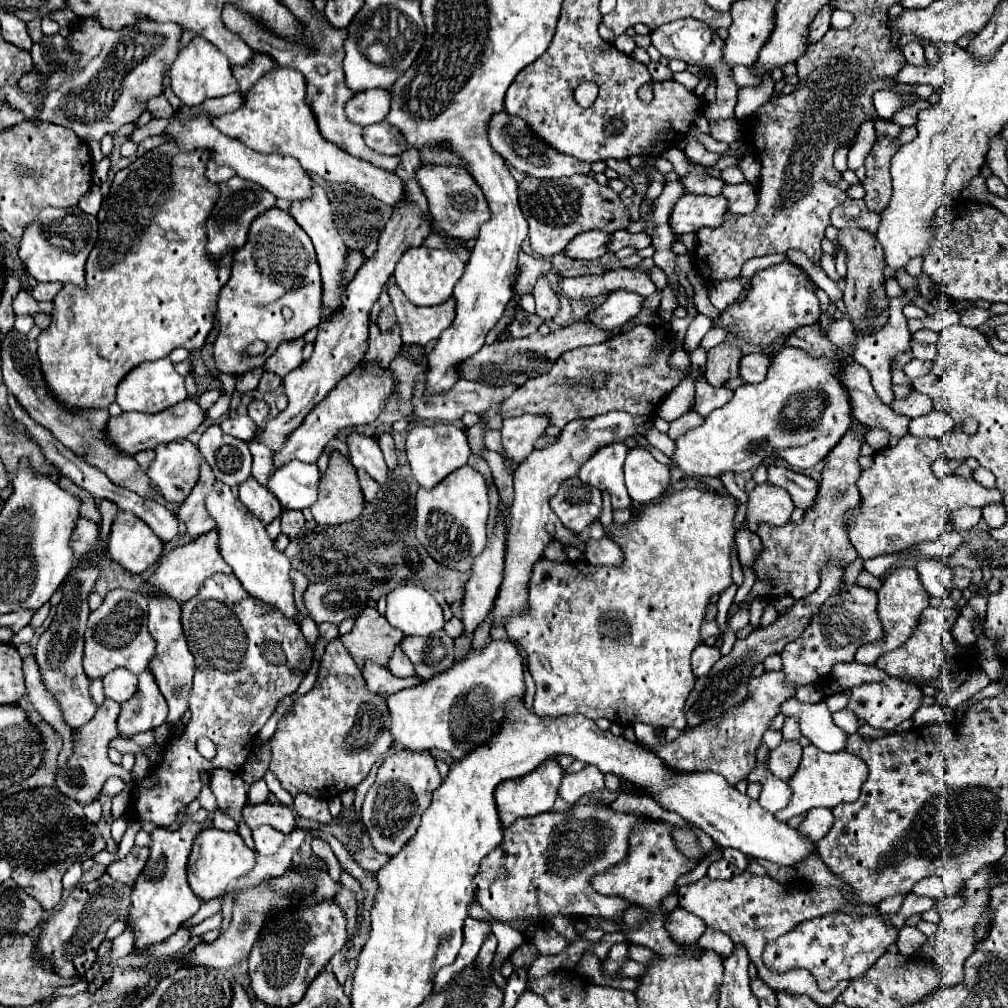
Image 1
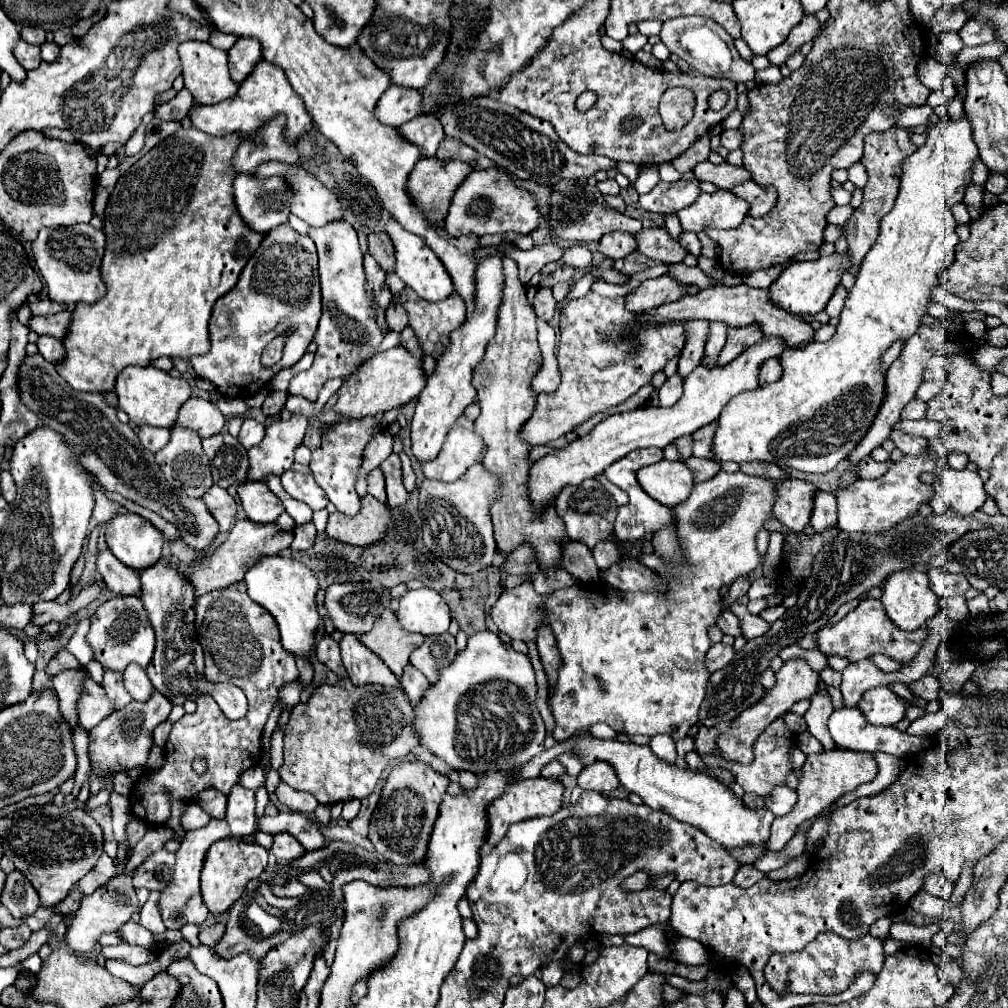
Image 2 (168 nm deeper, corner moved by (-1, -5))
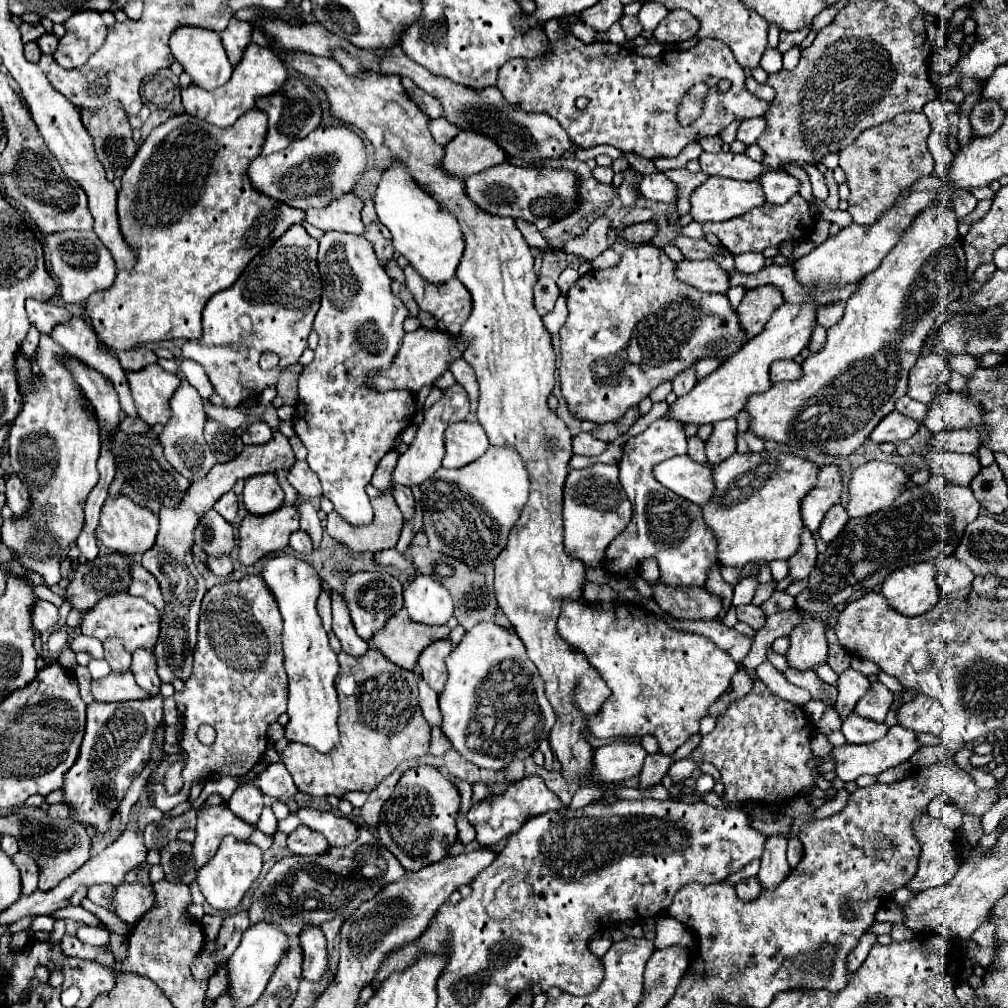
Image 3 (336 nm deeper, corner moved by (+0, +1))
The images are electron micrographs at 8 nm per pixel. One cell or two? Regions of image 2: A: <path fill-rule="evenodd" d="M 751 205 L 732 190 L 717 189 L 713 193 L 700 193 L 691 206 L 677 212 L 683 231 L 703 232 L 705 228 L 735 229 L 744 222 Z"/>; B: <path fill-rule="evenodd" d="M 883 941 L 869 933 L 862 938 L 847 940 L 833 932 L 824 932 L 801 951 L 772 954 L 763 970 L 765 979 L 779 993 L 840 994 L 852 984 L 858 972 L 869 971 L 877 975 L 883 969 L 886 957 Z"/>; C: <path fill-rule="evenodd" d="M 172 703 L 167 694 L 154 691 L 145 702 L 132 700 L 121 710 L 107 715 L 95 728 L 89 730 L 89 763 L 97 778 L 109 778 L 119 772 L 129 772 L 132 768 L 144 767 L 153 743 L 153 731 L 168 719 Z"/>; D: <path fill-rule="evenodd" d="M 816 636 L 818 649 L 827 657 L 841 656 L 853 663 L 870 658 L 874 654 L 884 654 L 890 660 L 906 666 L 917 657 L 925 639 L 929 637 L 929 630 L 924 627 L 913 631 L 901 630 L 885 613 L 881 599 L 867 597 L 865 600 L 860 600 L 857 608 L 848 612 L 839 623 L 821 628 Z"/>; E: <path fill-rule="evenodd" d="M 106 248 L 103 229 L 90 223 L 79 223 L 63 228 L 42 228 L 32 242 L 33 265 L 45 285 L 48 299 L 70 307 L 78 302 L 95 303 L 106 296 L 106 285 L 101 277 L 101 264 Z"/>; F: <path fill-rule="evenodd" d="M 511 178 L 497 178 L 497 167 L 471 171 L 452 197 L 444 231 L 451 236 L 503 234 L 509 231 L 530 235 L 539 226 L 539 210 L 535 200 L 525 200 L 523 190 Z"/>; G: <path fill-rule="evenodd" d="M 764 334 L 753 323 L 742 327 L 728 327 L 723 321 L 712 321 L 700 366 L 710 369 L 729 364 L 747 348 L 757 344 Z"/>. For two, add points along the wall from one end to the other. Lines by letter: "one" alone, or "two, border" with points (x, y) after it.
A: one
B: one
C: one
D: one
E: one
F: one
G: two, border (728, 327), (725, 343), (717, 359), (718, 364)

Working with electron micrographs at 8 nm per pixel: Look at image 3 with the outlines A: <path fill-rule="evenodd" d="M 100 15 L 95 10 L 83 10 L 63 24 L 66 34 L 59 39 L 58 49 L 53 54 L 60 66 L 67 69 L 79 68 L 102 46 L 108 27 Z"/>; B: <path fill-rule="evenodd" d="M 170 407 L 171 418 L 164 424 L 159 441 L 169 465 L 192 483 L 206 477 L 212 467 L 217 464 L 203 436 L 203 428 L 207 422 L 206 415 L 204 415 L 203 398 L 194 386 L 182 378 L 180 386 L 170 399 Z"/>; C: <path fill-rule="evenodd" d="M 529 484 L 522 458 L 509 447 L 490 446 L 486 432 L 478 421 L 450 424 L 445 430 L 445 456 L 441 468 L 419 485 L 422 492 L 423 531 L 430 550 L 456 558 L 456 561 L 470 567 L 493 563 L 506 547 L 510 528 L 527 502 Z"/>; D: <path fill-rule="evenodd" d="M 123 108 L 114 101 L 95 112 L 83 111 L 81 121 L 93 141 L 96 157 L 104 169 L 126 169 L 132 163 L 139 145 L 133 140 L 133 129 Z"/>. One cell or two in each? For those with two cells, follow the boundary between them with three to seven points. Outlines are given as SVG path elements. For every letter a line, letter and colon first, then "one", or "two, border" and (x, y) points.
A: one
B: one
C: two, border (489, 445), (482, 455), (469, 464), (457, 468), (441, 467)
D: one

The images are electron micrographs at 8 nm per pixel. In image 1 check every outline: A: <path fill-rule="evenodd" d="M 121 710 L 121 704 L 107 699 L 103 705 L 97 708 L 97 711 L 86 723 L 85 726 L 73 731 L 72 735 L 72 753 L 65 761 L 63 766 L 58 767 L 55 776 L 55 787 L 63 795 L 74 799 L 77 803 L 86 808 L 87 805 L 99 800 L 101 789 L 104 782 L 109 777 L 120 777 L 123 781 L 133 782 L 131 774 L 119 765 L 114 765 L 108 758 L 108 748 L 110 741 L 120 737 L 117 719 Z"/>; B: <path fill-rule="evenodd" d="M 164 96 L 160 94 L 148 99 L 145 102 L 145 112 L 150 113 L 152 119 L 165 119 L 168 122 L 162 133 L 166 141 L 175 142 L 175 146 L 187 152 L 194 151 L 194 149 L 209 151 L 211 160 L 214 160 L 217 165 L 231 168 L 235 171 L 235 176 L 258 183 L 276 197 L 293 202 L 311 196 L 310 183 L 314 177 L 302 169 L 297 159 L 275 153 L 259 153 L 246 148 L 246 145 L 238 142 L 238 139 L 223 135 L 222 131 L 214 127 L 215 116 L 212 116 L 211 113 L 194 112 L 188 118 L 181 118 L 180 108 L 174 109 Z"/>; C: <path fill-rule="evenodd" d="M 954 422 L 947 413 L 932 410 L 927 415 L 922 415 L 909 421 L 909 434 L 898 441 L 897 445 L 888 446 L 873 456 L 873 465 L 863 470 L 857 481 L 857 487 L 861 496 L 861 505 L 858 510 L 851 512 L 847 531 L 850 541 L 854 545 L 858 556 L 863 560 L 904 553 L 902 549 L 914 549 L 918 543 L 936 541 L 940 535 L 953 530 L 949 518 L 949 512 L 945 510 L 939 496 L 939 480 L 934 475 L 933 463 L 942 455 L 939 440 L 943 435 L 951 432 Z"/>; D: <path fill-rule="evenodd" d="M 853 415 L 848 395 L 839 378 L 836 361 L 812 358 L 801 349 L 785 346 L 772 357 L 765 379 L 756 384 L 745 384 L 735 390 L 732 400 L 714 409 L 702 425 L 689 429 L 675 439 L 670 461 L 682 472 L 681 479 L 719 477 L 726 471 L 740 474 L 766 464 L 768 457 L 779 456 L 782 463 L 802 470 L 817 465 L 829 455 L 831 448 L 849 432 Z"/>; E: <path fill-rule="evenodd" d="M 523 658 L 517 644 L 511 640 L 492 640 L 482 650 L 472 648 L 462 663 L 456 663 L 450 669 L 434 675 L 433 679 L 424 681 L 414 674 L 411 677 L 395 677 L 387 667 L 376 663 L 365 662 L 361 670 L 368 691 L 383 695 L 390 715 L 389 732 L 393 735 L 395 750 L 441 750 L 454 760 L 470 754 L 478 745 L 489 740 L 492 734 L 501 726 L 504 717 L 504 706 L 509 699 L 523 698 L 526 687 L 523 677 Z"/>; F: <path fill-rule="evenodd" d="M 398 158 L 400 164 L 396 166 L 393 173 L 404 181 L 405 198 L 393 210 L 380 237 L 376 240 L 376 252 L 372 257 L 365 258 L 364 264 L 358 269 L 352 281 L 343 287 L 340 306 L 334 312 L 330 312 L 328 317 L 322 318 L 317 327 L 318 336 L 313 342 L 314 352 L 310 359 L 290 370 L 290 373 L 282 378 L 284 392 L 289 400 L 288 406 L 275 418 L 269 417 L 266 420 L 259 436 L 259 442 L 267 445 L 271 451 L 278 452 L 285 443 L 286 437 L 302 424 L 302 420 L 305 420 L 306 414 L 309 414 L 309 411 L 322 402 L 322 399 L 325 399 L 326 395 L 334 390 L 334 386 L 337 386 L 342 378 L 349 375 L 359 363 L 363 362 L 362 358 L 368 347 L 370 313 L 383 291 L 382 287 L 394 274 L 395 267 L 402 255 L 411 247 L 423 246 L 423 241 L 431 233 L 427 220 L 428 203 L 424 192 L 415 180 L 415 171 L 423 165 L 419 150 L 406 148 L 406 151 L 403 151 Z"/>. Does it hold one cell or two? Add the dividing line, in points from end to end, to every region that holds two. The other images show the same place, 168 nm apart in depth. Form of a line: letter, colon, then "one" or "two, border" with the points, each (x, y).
A: one
B: one
C: two, border (909, 434), (924, 437), (939, 439)
D: one
E: two, border (423, 680), (416, 685), (402, 688), (383, 696)
F: one

